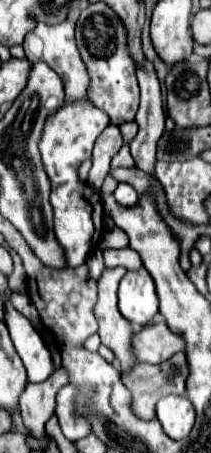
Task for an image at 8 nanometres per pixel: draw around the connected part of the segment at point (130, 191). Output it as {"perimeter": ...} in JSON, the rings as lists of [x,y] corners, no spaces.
{"perimeter":[[[118,184],[116,192],[114,192],[114,198],[122,206],[134,206],[136,200],[138,200],[138,192],[128,184]]]}

